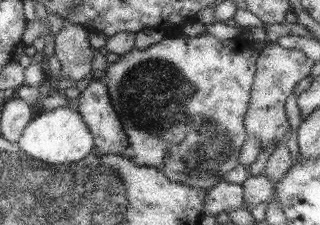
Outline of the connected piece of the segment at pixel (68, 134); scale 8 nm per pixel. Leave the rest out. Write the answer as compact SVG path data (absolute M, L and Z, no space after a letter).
M61 107L56 111L37 116L28 126L20 144L21 148L31 157L52 165L65 165L66 163L78 163L86 158L95 147L95 138L79 110Z

